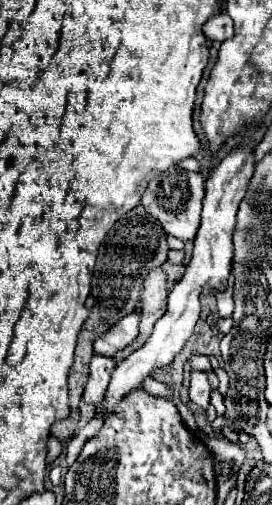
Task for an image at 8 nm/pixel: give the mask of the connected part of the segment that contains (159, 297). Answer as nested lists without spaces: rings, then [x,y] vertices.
[[[157,268],[157,270],[151,270],[147,276],[145,276],[145,282],[143,282],[143,294],[141,294],[141,312],[143,312],[143,318],[141,318],[141,332],[137,336],[137,340],[133,344],[129,344],[125,350],[117,352],[115,358],[117,362],[123,360],[125,356],[129,356],[133,350],[137,350],[141,344],[145,344],[145,338],[149,338],[155,322],[165,314],[167,310],[167,274],[163,268]]]

